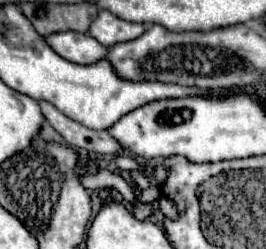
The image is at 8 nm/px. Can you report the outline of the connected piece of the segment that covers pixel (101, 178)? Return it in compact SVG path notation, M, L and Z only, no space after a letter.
M101 170L94 176L80 176L82 185L88 190L99 190L103 188L113 188L118 190L121 195L132 202L134 198L133 189L127 184L121 175L112 173L108 170Z

